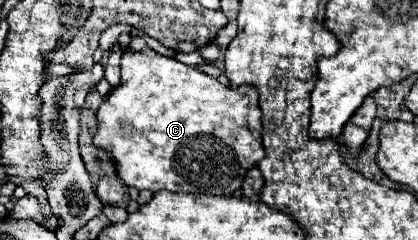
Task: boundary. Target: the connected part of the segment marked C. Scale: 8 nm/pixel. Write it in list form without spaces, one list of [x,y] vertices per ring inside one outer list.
[[[142,37],[130,41],[120,67],[122,83],[104,97],[98,111],[98,133],[94,135],[94,145],[112,153],[120,179],[128,187],[148,189],[152,193],[160,189],[194,195],[238,193],[244,175],[266,155],[262,147],[262,111],[258,107],[260,93],[256,87],[224,85],[196,67],[156,53]]]

